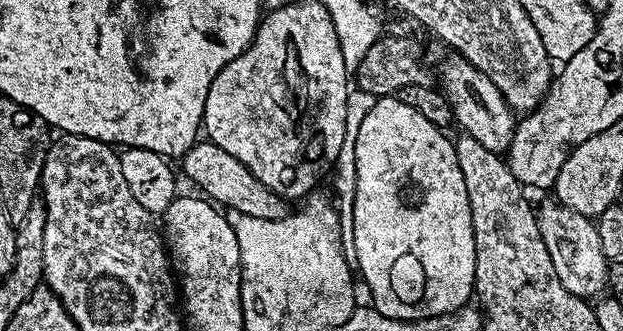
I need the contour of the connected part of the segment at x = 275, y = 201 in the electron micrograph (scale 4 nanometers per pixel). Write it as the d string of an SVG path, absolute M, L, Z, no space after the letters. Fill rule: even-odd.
M196 141L188 148L186 154L181 156L180 163L182 163L183 173L202 190L199 192L223 208L243 211L252 217L265 219L284 219L288 214L287 200L280 195L272 197L272 191L255 175L248 177L250 170L240 161L236 161L236 157L224 153L220 145L209 141Z

